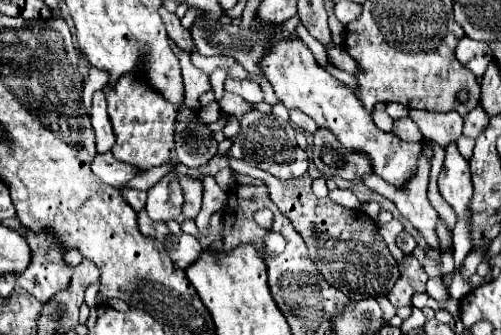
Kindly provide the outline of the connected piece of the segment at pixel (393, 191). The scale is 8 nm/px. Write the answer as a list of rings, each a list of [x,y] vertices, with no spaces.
[[[422,146],[422,152],[418,156],[416,174],[404,186],[392,186],[386,180],[382,180],[380,176],[366,178],[366,186],[370,190],[382,194],[384,198],[392,200],[396,204],[398,212],[420,230],[420,234],[426,238],[426,242],[432,248],[438,248],[438,238],[434,234],[434,224],[438,220],[438,212],[432,208],[432,204],[426,198],[430,158],[432,158],[432,148]]]

